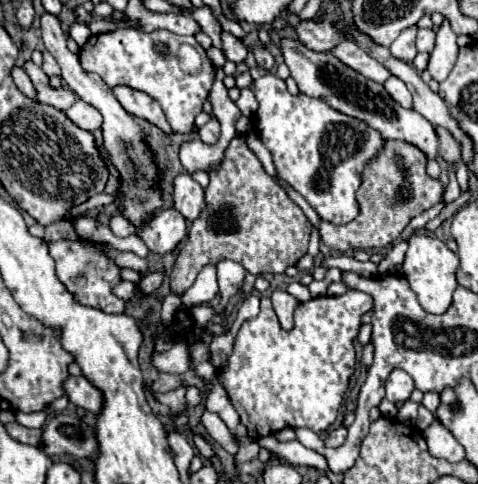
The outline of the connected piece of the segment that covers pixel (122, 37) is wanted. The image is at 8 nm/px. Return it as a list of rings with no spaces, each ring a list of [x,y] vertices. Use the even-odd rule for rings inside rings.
[[[114,30],[106,34],[94,34],[88,38],[88,42],[80,50],[80,64],[84,70],[98,74],[110,88],[124,84],[134,90],[146,92],[152,96],[164,110],[170,126],[178,134],[190,134],[194,130],[194,118],[202,112],[202,104],[208,98],[208,92],[212,88],[214,76],[212,76],[212,62],[208,60],[204,48],[196,42],[194,36],[178,36],[168,30],[156,30],[152,34],[142,30]],[[154,42],[164,42],[170,50],[168,56],[160,56],[154,50]],[[180,44],[194,46],[202,56],[202,70],[198,74],[186,74],[180,68],[178,62],[178,48]]]

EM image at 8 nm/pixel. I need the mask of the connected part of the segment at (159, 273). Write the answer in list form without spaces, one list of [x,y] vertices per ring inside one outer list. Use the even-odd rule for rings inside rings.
[[[156,270],[156,272],[148,274],[148,276],[144,276],[144,280],[138,284],[138,288],[140,288],[142,294],[152,294],[154,290],[158,290],[162,286],[164,278],[166,278],[164,270]]]

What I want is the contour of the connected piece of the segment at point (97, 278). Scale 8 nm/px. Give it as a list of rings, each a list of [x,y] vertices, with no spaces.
[[[56,240],[50,242],[50,256],[56,262],[56,276],[58,280],[66,286],[66,290],[76,298],[78,304],[84,306],[92,306],[92,308],[100,308],[102,312],[112,312],[112,314],[124,314],[124,306],[126,302],[122,298],[118,298],[112,288],[122,282],[120,272],[122,268],[108,258],[106,248],[108,244],[94,244],[88,240]]]

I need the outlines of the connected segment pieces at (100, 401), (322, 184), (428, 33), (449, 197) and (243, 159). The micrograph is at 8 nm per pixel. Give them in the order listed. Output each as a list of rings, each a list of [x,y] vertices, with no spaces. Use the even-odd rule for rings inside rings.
[[[68,376],[68,380],[64,382],[64,390],[70,396],[70,402],[92,412],[92,414],[100,414],[104,408],[104,396],[102,392],[88,382],[84,376]]]
[[[266,74],[254,80],[252,92],[260,104],[256,110],[256,130],[260,132],[262,144],[272,152],[280,178],[286,180],[298,194],[302,194],[322,220],[332,224],[348,224],[350,220],[354,220],[360,212],[356,192],[362,184],[362,172],[366,164],[372,158],[376,158],[376,154],[384,148],[386,140],[382,138],[382,134],[372,126],[368,126],[366,122],[330,108],[320,98],[310,98],[306,94],[292,96],[284,80],[278,78],[276,74]]]
[[[420,28],[416,36],[416,48],[418,52],[432,52],[436,40],[436,32],[432,28]]]
[[[450,174],[450,184],[446,186],[446,192],[444,192],[443,196],[444,204],[454,202],[458,196],[460,196],[460,186],[458,186],[458,182],[456,182],[456,176]]]
[[[238,134],[228,146],[224,164],[210,174],[206,208],[190,226],[188,240],[170,274],[170,286],[176,294],[184,294],[202,266],[218,264],[220,260],[240,262],[250,274],[280,274],[308,252],[310,228],[312,224],[302,208],[266,174],[256,154],[248,148],[246,136]]]

